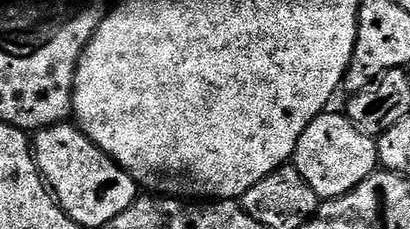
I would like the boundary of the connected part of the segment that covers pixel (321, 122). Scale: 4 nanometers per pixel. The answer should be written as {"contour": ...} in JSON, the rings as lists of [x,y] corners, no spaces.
{"contour":[[[325,113],[310,121],[310,125],[306,125],[306,133],[298,137],[294,165],[306,185],[310,185],[321,200],[337,199],[376,174],[376,139],[359,131],[349,121],[347,114]]]}

